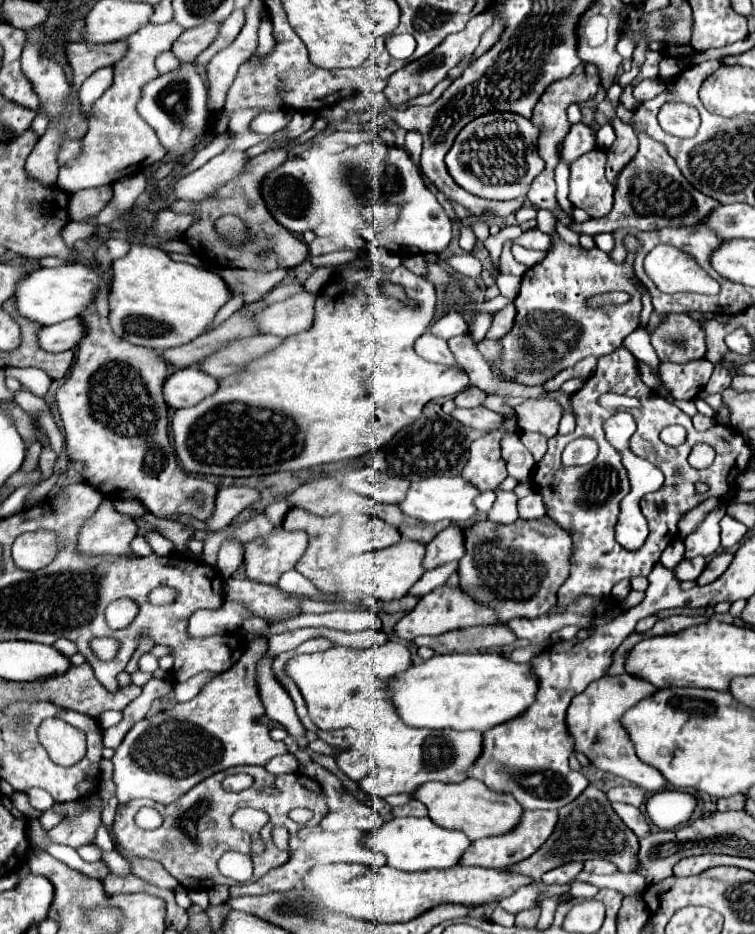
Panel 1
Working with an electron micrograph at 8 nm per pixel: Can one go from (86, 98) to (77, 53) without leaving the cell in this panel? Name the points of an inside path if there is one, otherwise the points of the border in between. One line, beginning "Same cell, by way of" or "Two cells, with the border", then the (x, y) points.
Two cells, with the border (80, 90), (82, 84), (92, 74), (94, 74), (96, 70), (105, 67), (113, 67)

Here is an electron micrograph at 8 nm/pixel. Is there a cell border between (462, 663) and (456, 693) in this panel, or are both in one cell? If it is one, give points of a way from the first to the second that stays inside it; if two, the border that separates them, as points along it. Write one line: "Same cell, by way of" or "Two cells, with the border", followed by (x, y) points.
Same cell, by way of (466, 679)

